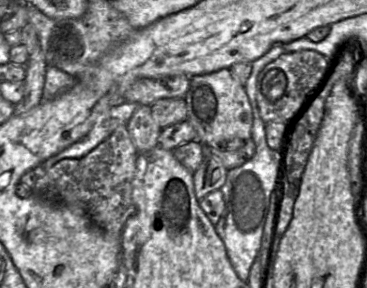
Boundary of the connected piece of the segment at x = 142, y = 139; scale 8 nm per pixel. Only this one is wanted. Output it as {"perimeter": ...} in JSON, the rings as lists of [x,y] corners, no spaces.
{"perimeter":[[[139,105],[128,121],[127,129],[138,154],[158,146],[158,137],[162,129],[152,117],[151,106]]]}

